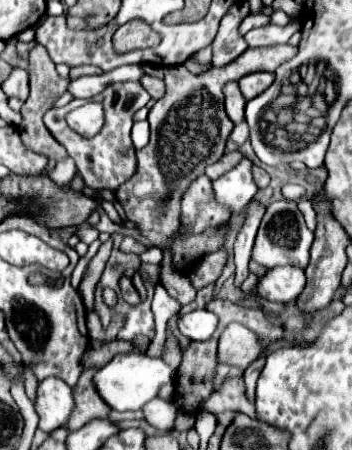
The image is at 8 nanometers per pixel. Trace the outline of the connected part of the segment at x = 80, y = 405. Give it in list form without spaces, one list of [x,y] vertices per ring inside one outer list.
[[[95,368],[85,370],[83,376],[79,376],[79,384],[75,384],[75,388],[73,388],[75,408],[71,412],[71,420],[67,420],[67,424],[65,424],[67,430],[79,430],[81,426],[85,426],[87,422],[91,422],[95,418],[107,418],[107,414],[111,412],[111,408],[99,398],[99,394],[93,386],[95,372],[97,372]]]

